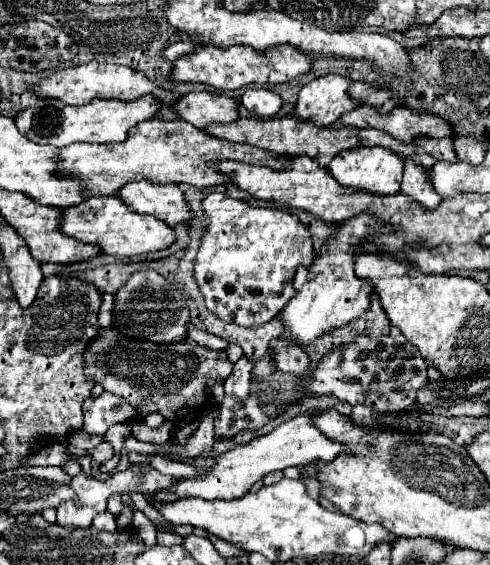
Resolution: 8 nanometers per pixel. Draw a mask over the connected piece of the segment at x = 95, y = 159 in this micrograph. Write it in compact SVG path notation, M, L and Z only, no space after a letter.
M150 118L140 122L130 130L128 138L120 144L70 144L58 148L58 170L60 180L74 180L80 184L84 198L92 196L114 196L120 186L136 178L148 178L150 182L186 182L190 186L216 186L226 184L228 176L220 174L216 168L206 166L208 160L242 160L248 164L264 164L272 168L282 168L284 156L274 156L260 148L248 144L232 144L228 140L214 138L204 130L184 122L184 120L158 120Z

